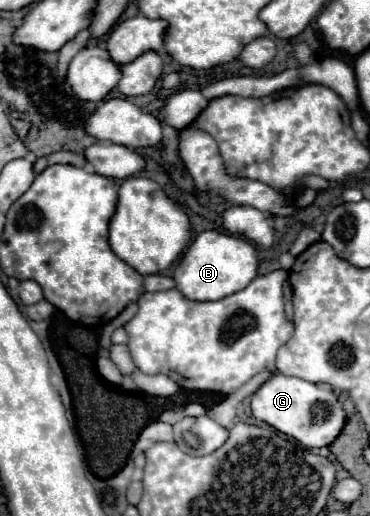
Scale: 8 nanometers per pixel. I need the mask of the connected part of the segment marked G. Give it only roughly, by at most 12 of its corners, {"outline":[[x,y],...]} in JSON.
{"outline":[[274,374],[252,416],[304,448],[344,428],[338,390]]}

